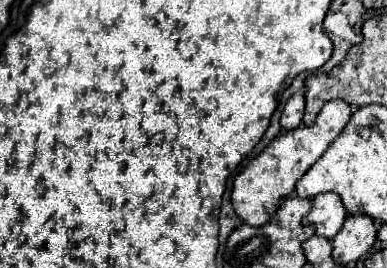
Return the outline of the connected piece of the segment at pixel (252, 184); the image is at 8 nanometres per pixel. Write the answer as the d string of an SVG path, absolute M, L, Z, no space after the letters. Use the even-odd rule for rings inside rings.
M297 92L287 102L281 124L283 130L255 160L251 160L235 178L233 182L233 194L231 202L237 212L237 216L249 224L249 226L263 226L279 208L281 200L293 194L297 180L323 156L323 152L329 148L329 144L341 134L345 124L351 118L351 106L343 100L331 100L327 102L313 126L301 126L303 124L303 110L305 110L305 94ZM295 128L295 130L291 130Z

